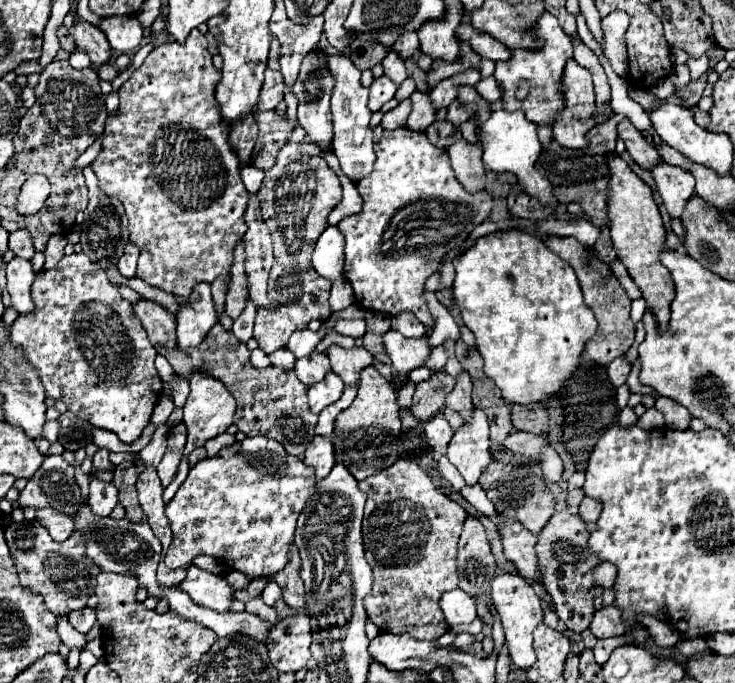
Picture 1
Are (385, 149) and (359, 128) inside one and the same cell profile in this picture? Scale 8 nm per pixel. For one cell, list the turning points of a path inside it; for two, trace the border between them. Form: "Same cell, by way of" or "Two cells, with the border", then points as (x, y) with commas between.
Two cells, with the border (355, 183), (358, 183), (360, 180), (363, 180), (364, 178), (370, 176), (372, 170), (374, 169), (376, 153), (373, 145)

